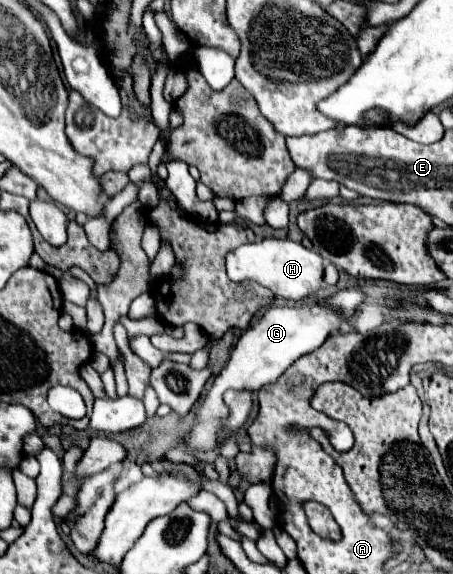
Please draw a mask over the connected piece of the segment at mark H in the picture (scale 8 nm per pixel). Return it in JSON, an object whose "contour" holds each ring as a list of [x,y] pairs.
{"contour":[[[264,237],[260,241],[240,245],[238,249],[230,251],[226,255],[226,269],[228,277],[236,283],[250,279],[270,289],[276,297],[282,297],[286,301],[300,301],[306,295],[316,293],[320,289],[324,275],[324,261],[318,253],[306,249],[302,243],[296,243],[292,239]]]}

